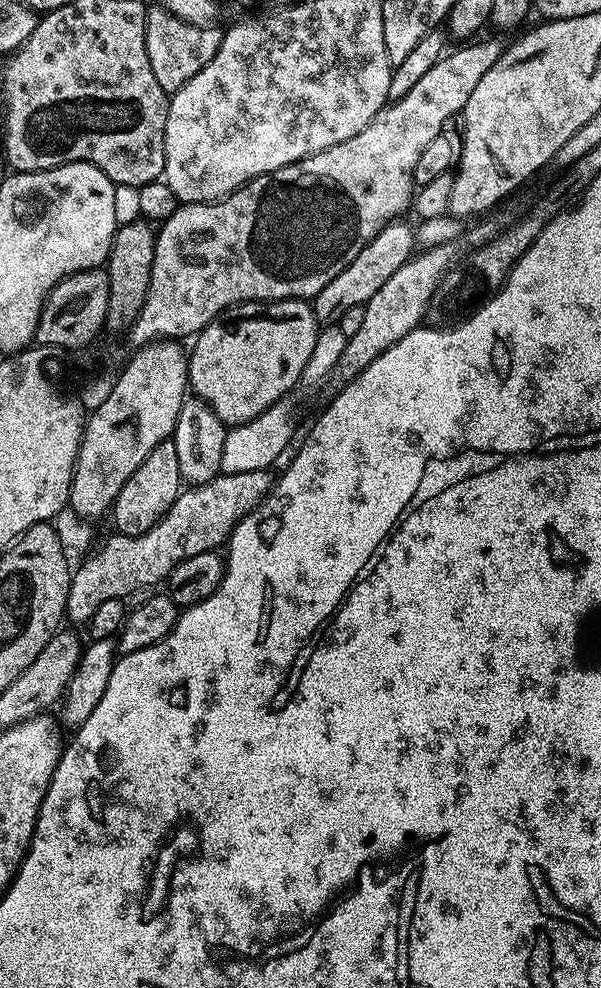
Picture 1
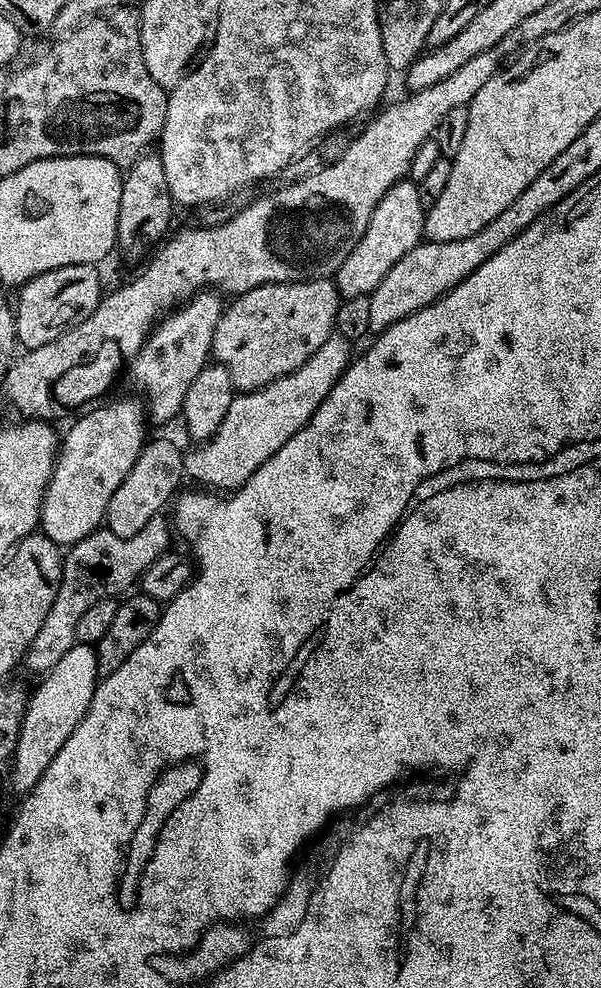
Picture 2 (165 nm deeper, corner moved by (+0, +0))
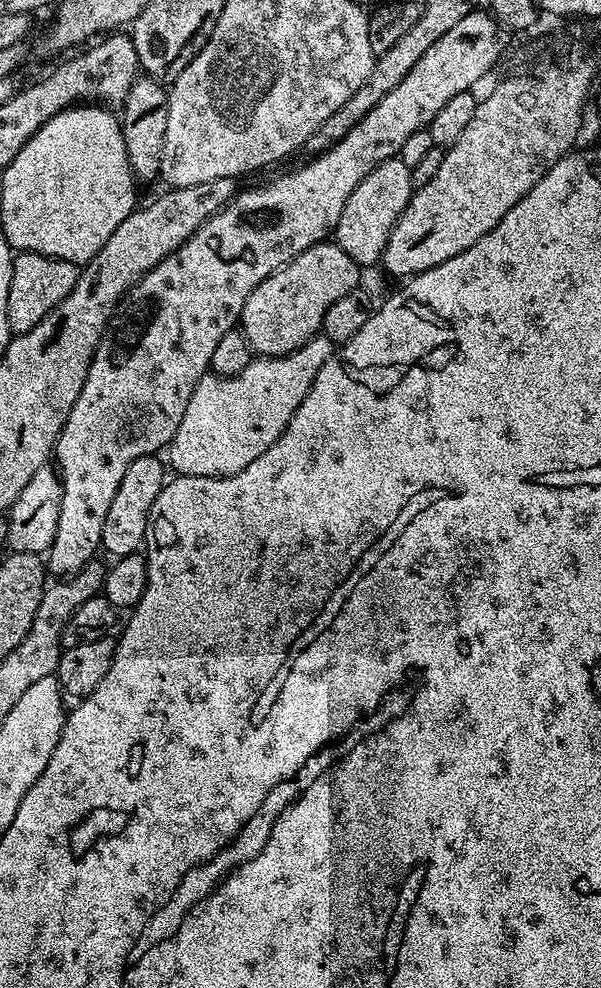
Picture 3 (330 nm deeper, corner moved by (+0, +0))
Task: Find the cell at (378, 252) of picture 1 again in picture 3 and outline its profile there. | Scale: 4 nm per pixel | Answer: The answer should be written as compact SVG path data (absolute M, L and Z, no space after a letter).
M398 158L382 162L346 198L346 206L342 210L342 218L334 229L335 243L339 244L354 262L361 266L381 263L384 247L388 244L394 226L406 206L412 200L412 170Z

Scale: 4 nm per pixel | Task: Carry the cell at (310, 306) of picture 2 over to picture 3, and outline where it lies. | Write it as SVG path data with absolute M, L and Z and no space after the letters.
M321 242L310 246L305 252L299 252L294 259L285 264L274 274L270 274L259 286L252 291L250 298L246 298L246 306L242 306L242 314L238 321L239 331L243 332L249 349L257 357L267 358L270 356L289 356L298 350L306 342L310 342L313 336L321 335L326 310L342 298L342 294L350 294L361 283L361 265L346 254L339 244L335 242Z

